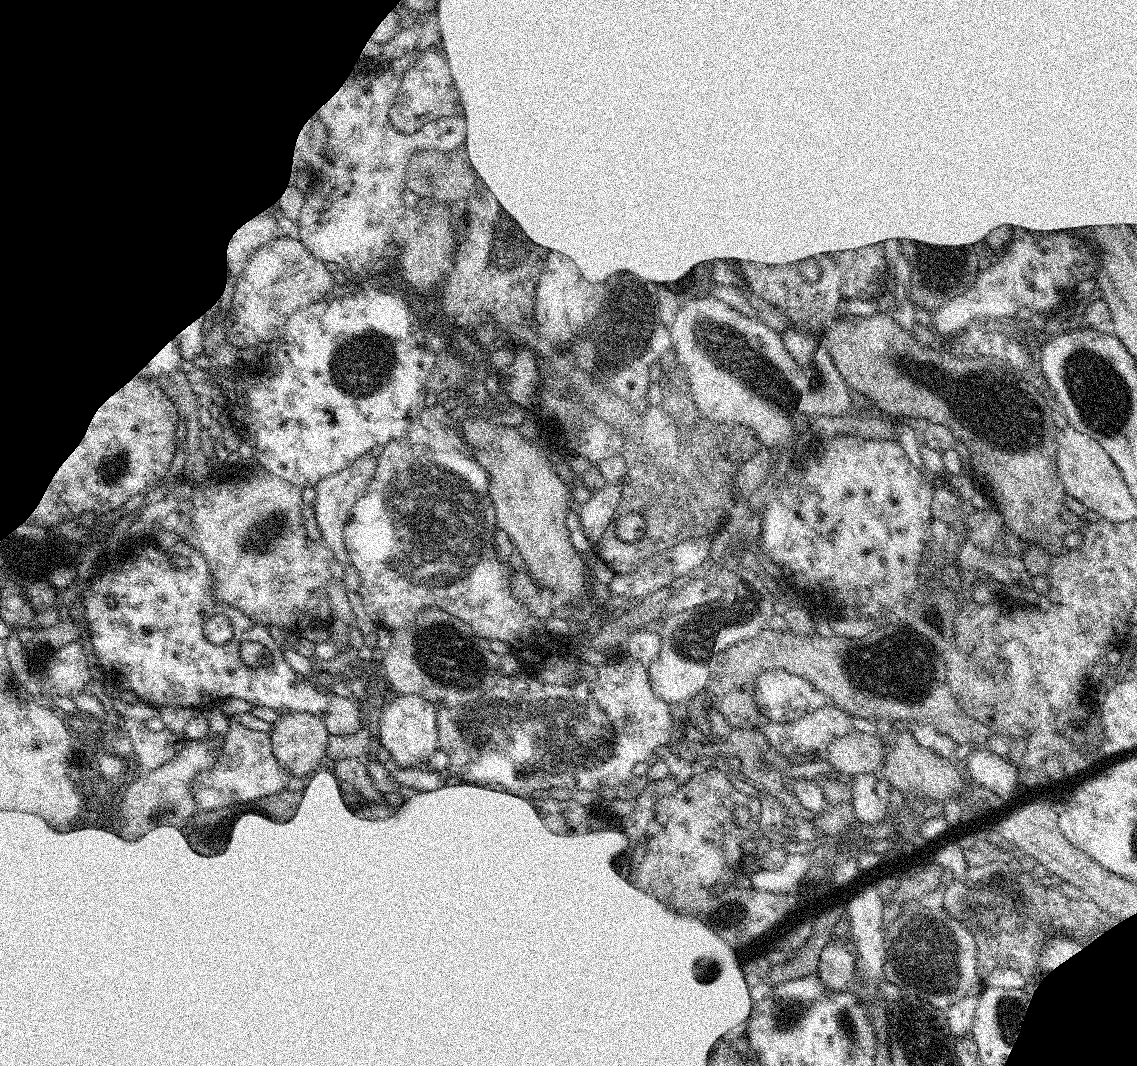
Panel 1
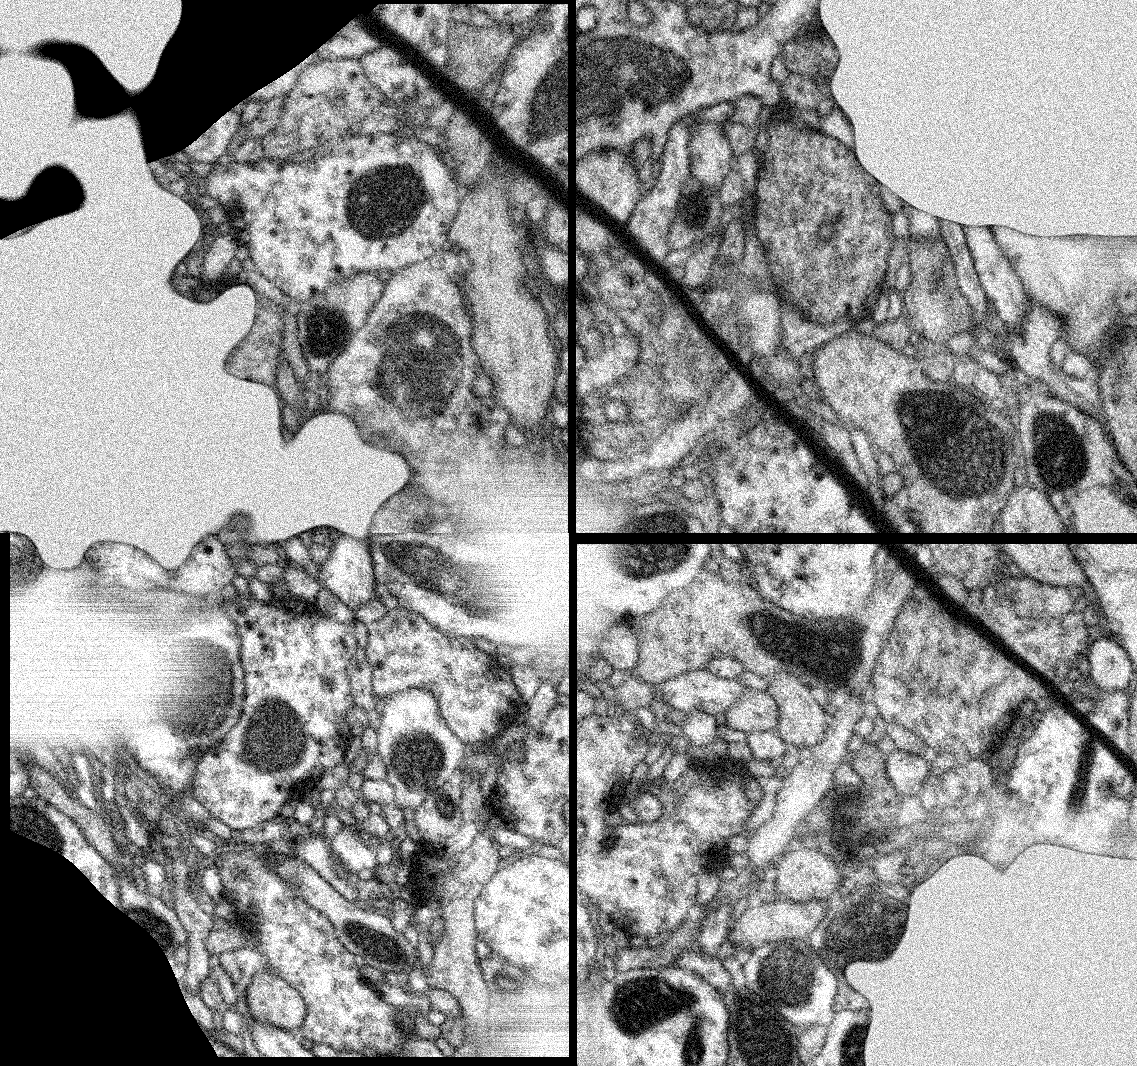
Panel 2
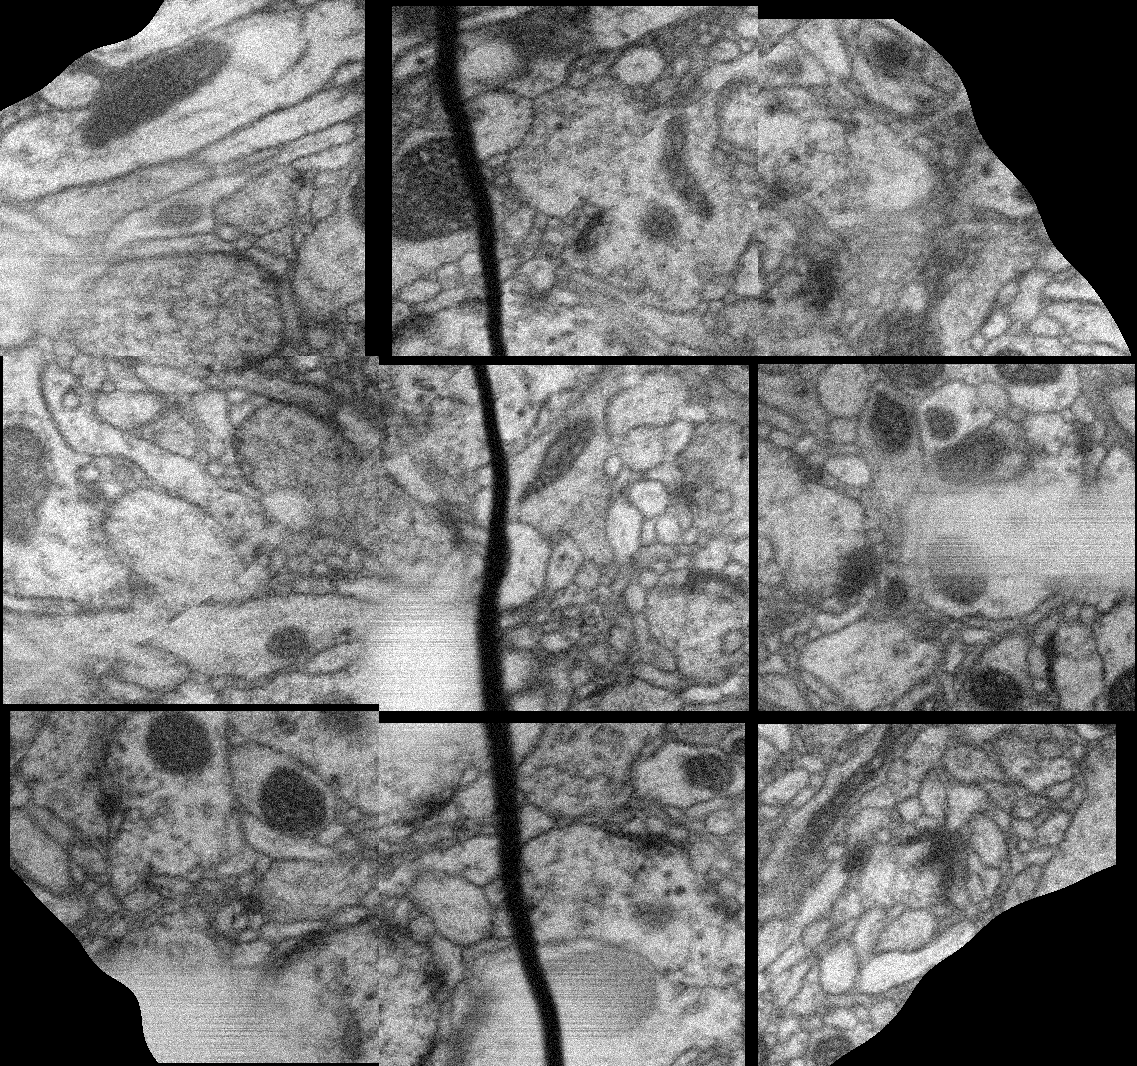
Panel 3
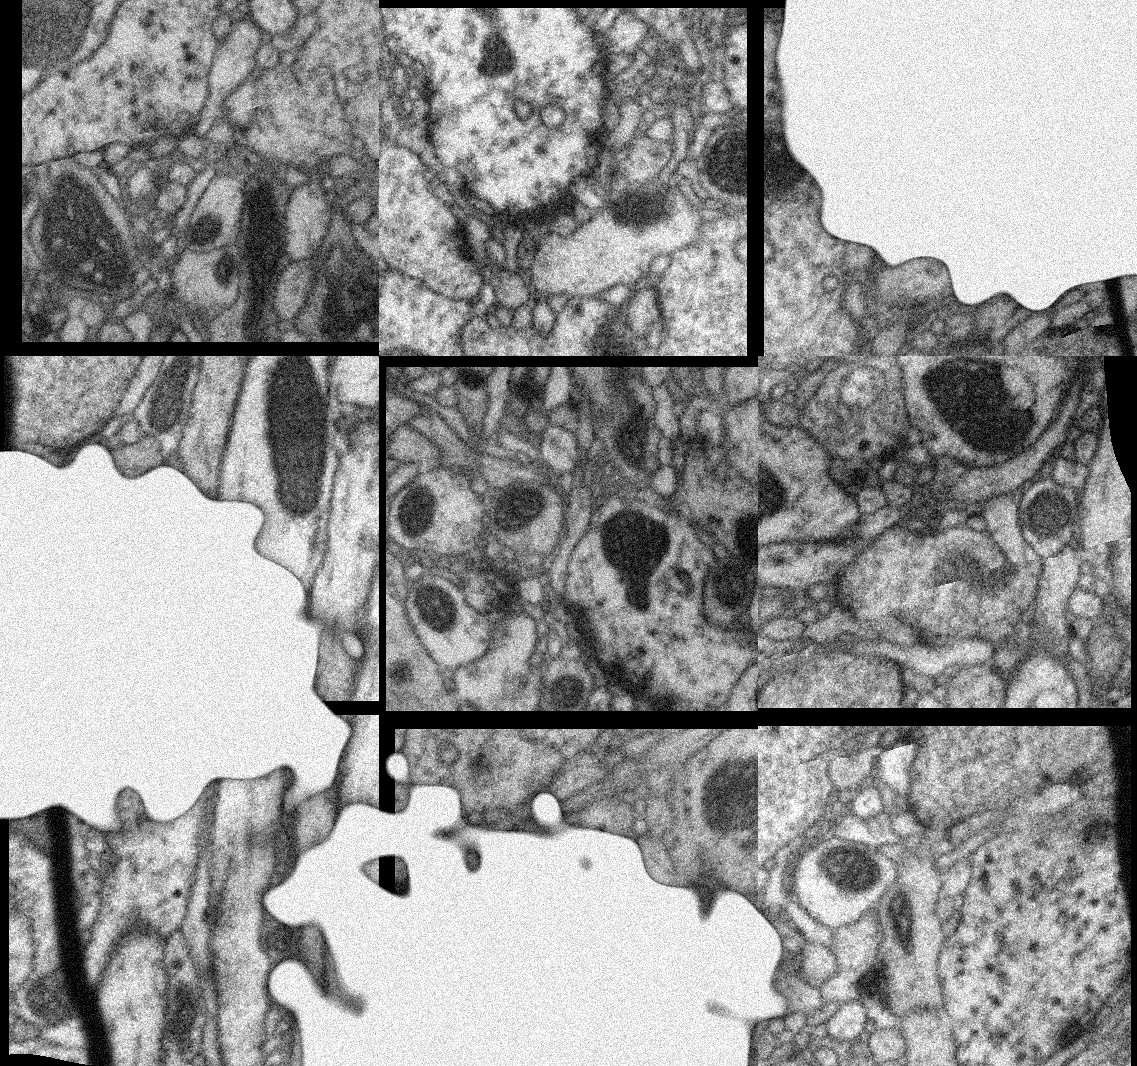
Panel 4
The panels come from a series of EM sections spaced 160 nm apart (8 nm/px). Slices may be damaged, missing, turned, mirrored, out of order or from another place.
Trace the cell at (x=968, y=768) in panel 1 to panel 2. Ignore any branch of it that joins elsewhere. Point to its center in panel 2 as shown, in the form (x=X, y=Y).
(x=907, y=774)

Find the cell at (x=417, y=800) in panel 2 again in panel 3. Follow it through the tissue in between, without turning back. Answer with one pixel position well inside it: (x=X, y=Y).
(x=680, y=776)

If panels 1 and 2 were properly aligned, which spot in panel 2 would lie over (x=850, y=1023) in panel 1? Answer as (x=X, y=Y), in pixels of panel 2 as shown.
(x=700, y=1026)

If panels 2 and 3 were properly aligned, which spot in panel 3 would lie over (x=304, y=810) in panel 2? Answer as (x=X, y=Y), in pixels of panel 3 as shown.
(x=736, y=891)

